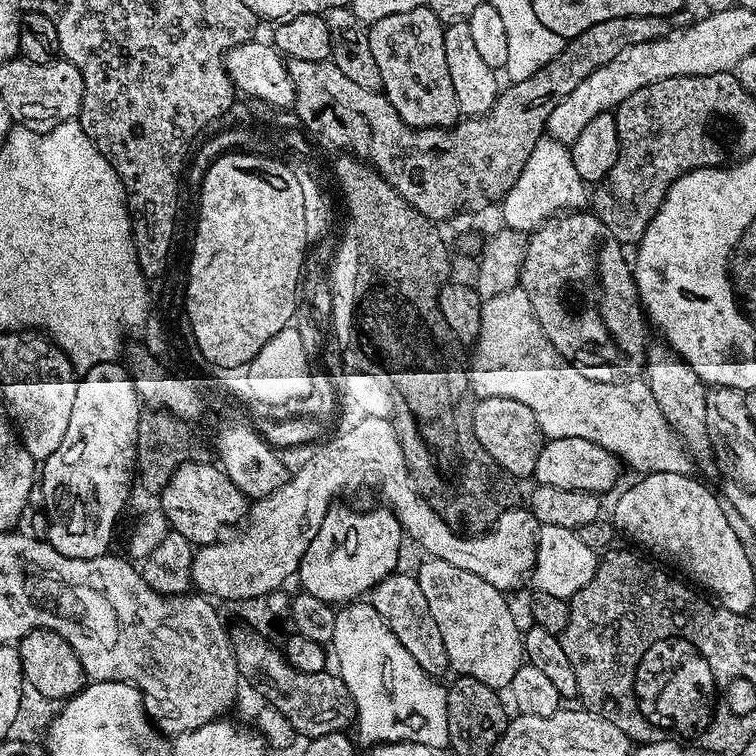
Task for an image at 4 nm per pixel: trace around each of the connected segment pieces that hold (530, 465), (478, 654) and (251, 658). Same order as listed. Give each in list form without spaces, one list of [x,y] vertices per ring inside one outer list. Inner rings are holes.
[[[480,398],[472,405],[474,418],[474,434],[478,434],[478,442],[482,442],[482,450],[498,462],[513,478],[531,477],[538,463],[539,452],[546,443],[546,437],[538,426],[538,418],[534,418],[534,410],[523,402],[514,402],[514,398]]]
[[[428,558],[418,570],[427,605],[442,634],[449,669],[456,676],[478,678],[478,682],[486,682],[491,688],[507,689],[526,657],[522,628],[516,625],[516,616],[504,601],[507,600],[505,593],[478,578],[478,574],[450,566],[450,562]]]
[[[232,628],[230,632],[232,642],[232,652],[236,655],[236,664],[240,667],[241,677],[245,681],[257,680],[258,683],[264,684],[260,692],[265,696],[267,703],[271,707],[277,708],[286,719],[290,722],[293,733],[297,737],[311,738],[330,734],[331,732],[342,732],[353,727],[356,718],[356,707],[354,698],[350,690],[346,690],[346,682],[342,682],[339,674],[333,674],[325,670],[320,673],[302,673],[294,666],[288,664],[288,660],[279,647],[275,648],[266,637],[260,632],[255,632],[252,628]]]

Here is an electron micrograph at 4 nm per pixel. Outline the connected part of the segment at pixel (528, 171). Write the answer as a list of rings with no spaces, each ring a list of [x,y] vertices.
[[[543,138],[534,146],[529,161],[518,175],[513,188],[503,198],[503,227],[513,228],[531,234],[540,224],[559,213],[580,210],[589,203],[590,192],[584,179],[574,170],[574,162],[569,145],[560,144],[551,138]]]

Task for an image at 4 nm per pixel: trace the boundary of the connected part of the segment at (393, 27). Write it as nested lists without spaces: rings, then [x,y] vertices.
[[[426,6],[378,18],[368,28],[370,54],[378,62],[379,87],[402,122],[411,128],[448,128],[461,119],[454,82],[450,82],[450,69],[446,67],[444,30],[445,25]]]

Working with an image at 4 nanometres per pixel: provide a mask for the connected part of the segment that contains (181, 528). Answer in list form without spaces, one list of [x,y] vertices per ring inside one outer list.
[[[193,458],[174,470],[170,482],[166,482],[158,494],[158,504],[171,531],[182,534],[194,546],[203,546],[221,539],[225,535],[224,528],[239,525],[250,511],[250,500],[234,486],[234,482],[230,482],[223,468],[215,463],[199,464],[198,461]]]

